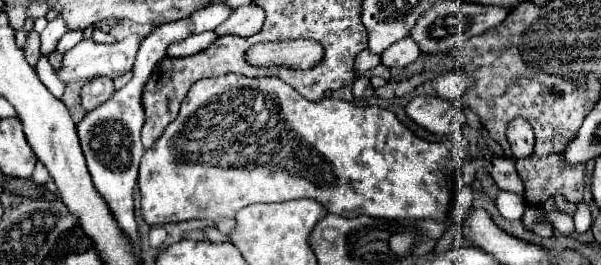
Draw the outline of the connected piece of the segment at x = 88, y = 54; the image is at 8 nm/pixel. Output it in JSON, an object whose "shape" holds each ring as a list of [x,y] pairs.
{"shape":[[[132,33],[126,39],[122,39],[118,43],[112,43],[112,45],[96,43],[92,39],[82,39],[76,47],[72,47],[70,51],[64,53],[64,63],[58,69],[58,77],[64,83],[74,83],[74,81],[82,81],[82,79],[94,79],[98,75],[106,75],[106,77],[114,79],[114,77],[118,77],[118,75],[122,75],[122,73],[126,73],[126,71],[132,69],[142,39],[144,37],[138,35],[138,33]]]}

